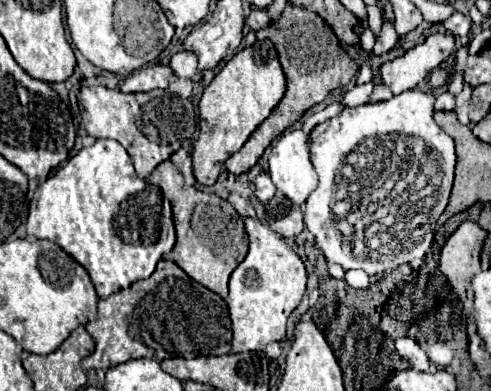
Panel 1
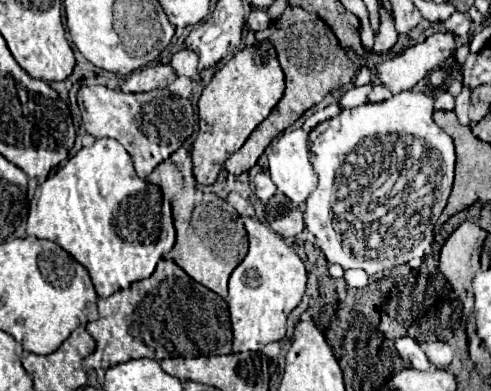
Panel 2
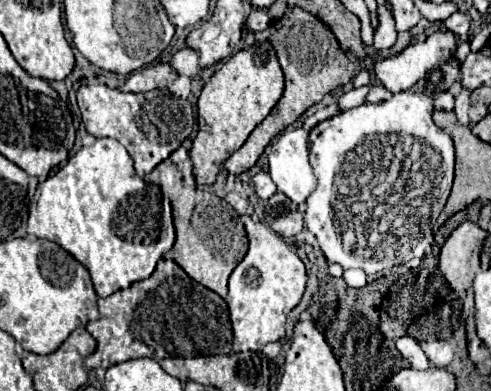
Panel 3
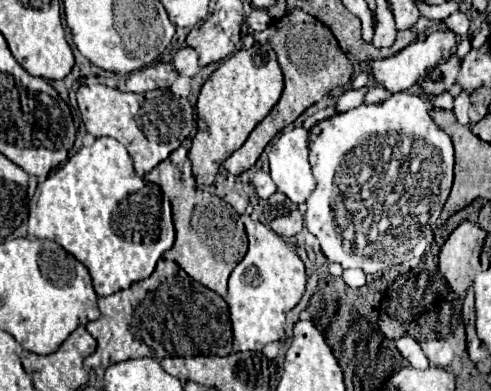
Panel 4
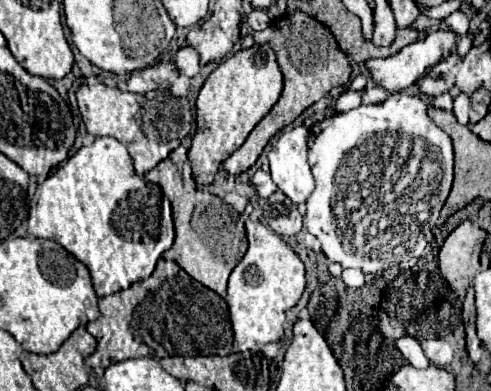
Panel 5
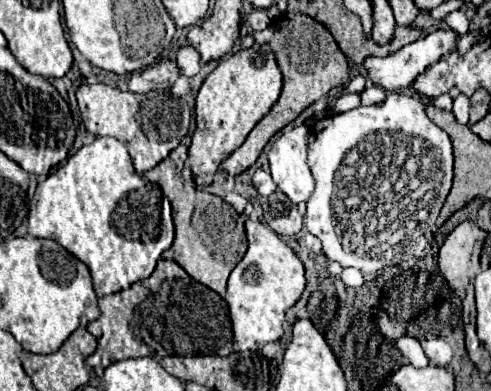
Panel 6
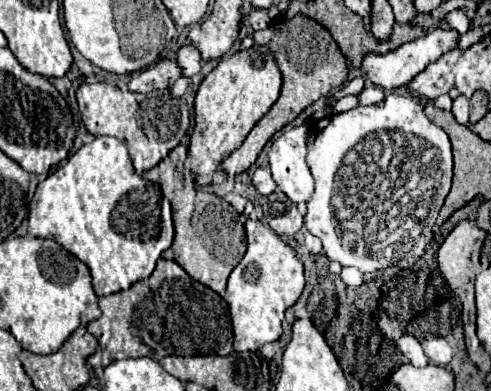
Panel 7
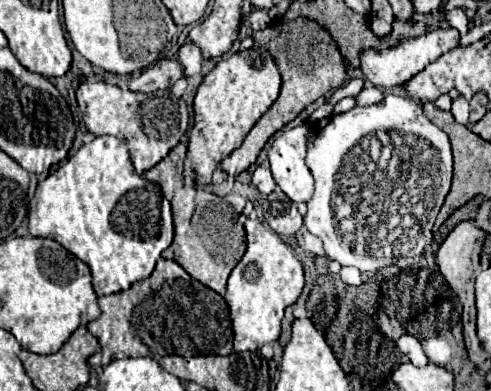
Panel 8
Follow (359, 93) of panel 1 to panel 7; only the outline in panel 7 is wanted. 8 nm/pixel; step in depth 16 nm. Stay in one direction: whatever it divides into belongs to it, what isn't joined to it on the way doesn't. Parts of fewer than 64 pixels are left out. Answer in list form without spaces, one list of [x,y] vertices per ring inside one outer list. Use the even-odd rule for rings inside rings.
[[[344,96],[344,98],[340,98],[336,104],[334,104],[334,112],[336,114],[340,114],[340,112],[348,112],[348,110],[352,110],[352,108],[356,108],[358,106],[358,96]]]

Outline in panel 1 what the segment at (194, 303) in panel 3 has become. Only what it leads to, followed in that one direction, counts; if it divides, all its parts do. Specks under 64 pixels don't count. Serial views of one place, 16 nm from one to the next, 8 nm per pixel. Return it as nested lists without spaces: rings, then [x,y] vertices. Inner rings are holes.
[[[160,260],[150,278],[140,280],[130,288],[116,292],[106,300],[100,300],[98,318],[94,322],[88,322],[86,330],[94,338],[96,350],[82,360],[81,365],[85,371],[108,370],[134,358],[154,358],[160,362],[164,358],[176,358],[176,356],[196,358],[196,356],[222,356],[232,352],[230,346],[232,328],[230,328],[226,302],[212,290],[194,282],[182,268],[178,268],[170,260]]]

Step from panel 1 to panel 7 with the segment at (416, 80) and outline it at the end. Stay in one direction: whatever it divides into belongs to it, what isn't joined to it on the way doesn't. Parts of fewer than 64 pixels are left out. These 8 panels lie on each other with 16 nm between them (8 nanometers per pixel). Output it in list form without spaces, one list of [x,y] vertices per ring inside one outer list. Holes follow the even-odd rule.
[[[434,30],[414,42],[408,42],[404,46],[400,46],[394,52],[388,52],[384,56],[374,56],[368,54],[362,60],[362,68],[366,72],[366,78],[372,80],[376,86],[382,86],[384,90],[396,90],[396,88],[408,88],[408,84],[420,74],[424,72],[424,68],[428,64],[434,64],[442,54],[454,50],[458,46],[458,32],[456,30]]]

